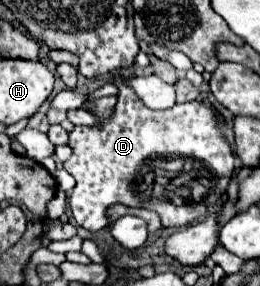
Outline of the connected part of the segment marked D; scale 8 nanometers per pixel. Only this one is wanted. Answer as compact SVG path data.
M115 77L115 85L119 87L115 115L101 121L101 127L73 127L73 131L69 131L69 147L73 149L73 155L63 163L63 167L77 181L69 197L69 207L77 225L89 231L101 231L109 225L107 209L111 205L151 209L161 217L161 223L167 229L179 229L199 221L205 213L213 211L215 203L223 201L229 177L235 171L231 145L217 129L221 115L209 103L201 101L177 103L167 111L153 111L123 83L123 77Z

